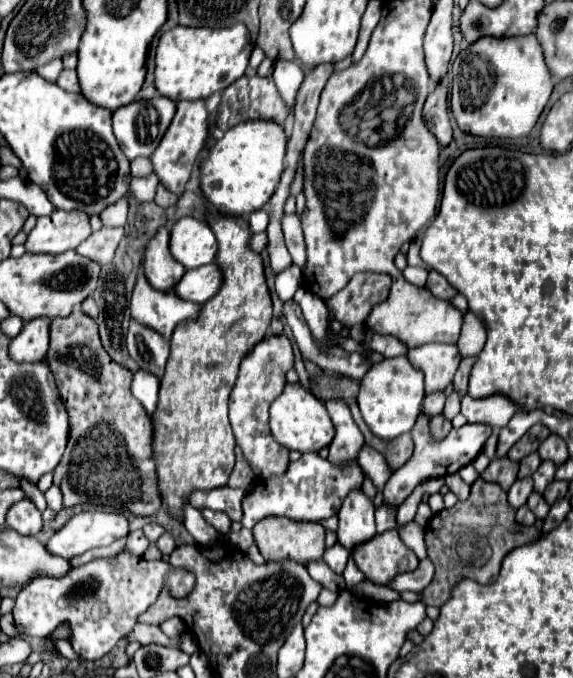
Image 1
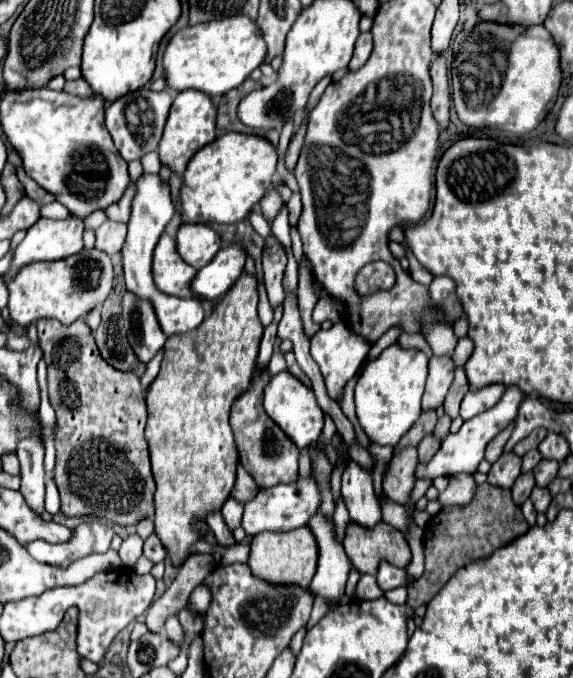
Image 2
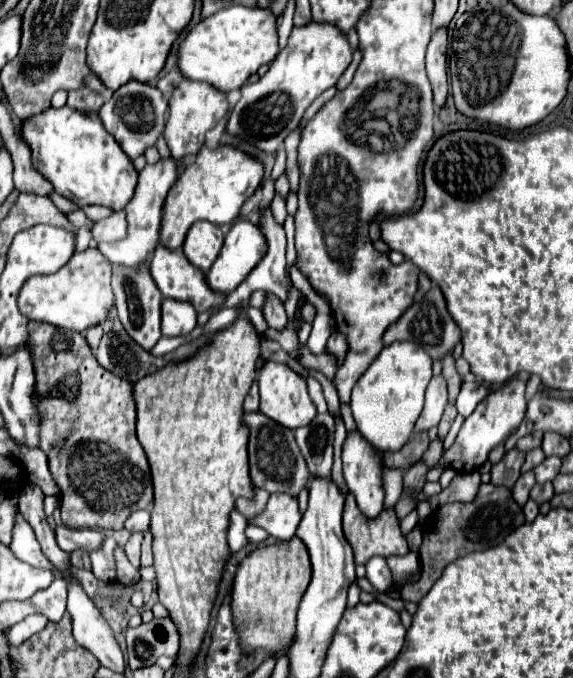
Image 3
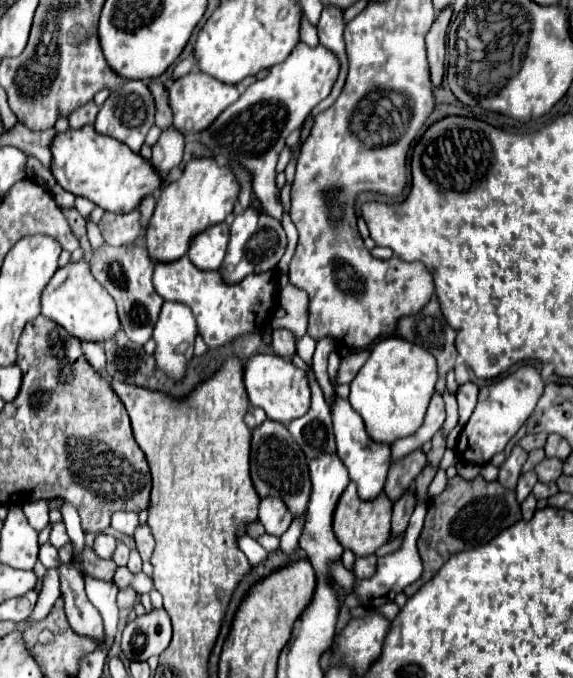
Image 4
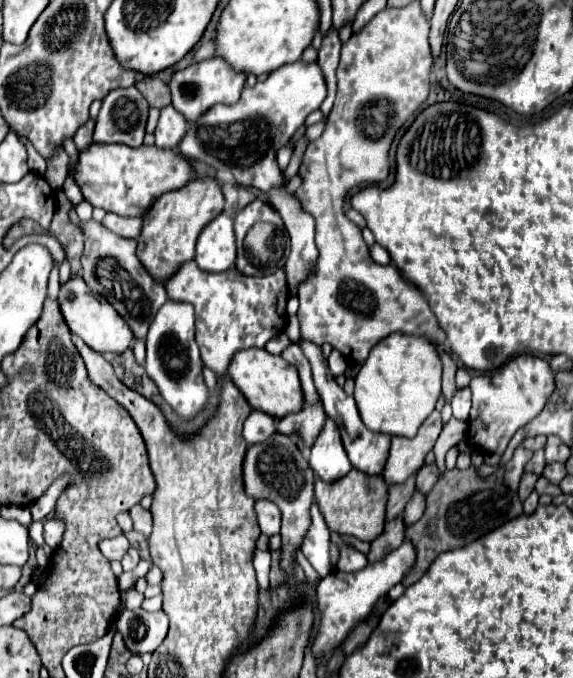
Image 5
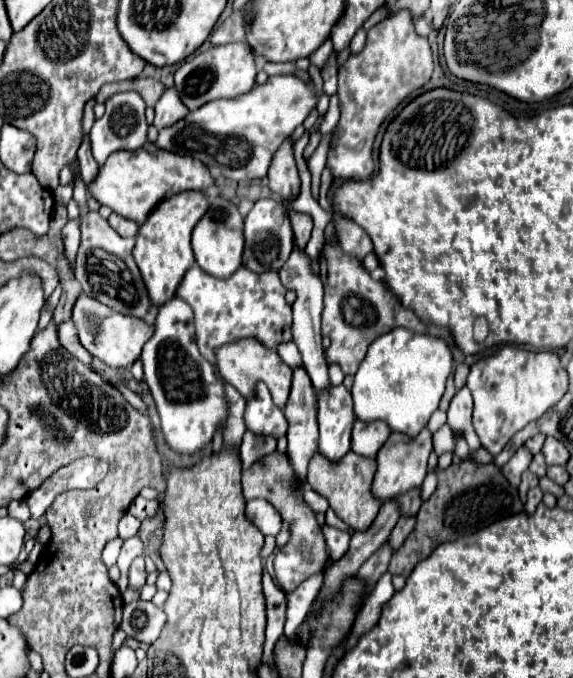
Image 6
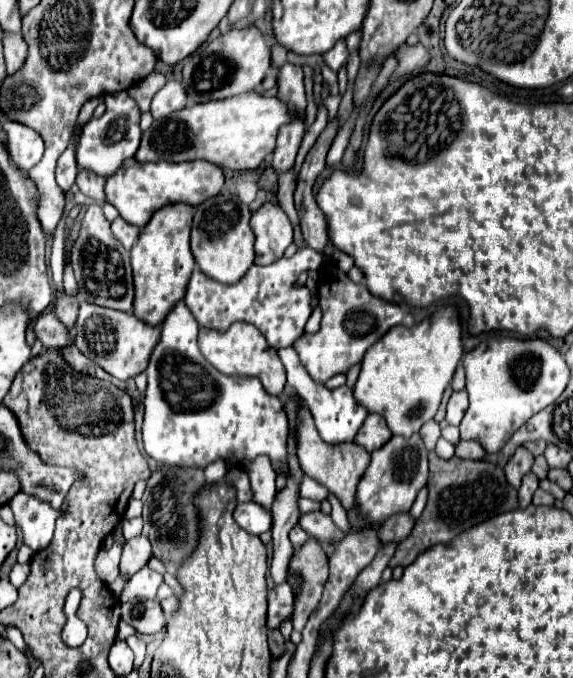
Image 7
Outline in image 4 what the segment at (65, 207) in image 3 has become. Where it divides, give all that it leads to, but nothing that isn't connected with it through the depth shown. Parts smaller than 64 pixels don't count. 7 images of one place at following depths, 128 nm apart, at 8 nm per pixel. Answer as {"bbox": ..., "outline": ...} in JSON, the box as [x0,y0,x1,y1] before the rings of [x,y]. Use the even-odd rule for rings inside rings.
{"bbox":[64,208,92,258],"outline":[[[76,208],[64,210],[64,216],[66,216],[66,220],[68,220],[68,224],[70,224],[72,232],[74,232],[74,236],[78,238],[80,248],[84,250],[84,258],[86,258],[86,254],[92,250],[92,248],[90,248],[90,242],[88,242],[88,238],[86,238],[86,220],[78,214]]]}

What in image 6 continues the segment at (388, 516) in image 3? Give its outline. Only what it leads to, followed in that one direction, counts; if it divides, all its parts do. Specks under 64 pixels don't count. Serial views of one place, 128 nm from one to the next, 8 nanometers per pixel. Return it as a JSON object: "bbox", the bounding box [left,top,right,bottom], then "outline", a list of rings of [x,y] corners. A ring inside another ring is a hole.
{"bbox":[308,452,380,530],"outline":[[[314,452],[314,456],[308,462],[308,484],[312,490],[320,492],[330,508],[338,514],[338,518],[342,518],[350,528],[354,530],[364,530],[368,528],[368,524],[372,524],[372,520],[376,518],[376,512],[380,510],[380,500],[372,500],[370,494],[370,484],[372,484],[372,476],[376,472],[376,462],[372,458],[364,458],[356,452],[348,452],[342,460],[328,460],[324,454]]]}

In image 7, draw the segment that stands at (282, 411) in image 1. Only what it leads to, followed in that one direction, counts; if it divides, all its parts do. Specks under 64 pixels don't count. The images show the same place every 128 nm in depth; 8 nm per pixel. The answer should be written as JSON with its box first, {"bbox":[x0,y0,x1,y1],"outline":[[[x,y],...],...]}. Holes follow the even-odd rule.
{"bbox":[198,322,286,396],"outline":[[[236,322],[224,332],[214,330],[214,328],[200,328],[198,346],[200,346],[200,352],[204,354],[204,358],[212,366],[216,366],[216,370],[220,370],[222,374],[228,374],[228,376],[256,376],[262,382],[262,386],[268,394],[272,394],[272,396],[282,394],[284,384],[286,384],[284,366],[280,364],[280,358],[278,358],[276,350],[272,350],[268,346],[264,336],[260,336],[260,332],[252,324]]]}

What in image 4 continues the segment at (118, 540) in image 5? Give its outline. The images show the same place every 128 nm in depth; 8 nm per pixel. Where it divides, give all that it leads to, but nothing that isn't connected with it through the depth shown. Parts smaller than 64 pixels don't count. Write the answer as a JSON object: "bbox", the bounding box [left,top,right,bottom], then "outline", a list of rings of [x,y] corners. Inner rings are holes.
{"bbox":[94,534,118,558],"outline":[[[98,534],[96,540],[94,540],[94,552],[100,558],[112,558],[116,544],[118,544],[118,540],[112,534]]]}

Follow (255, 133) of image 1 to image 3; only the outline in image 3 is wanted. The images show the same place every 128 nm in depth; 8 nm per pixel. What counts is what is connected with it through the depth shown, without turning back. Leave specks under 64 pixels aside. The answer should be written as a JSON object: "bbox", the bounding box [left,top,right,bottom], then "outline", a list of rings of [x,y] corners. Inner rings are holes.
{"bbox":[160,146,264,250],"outline":[[[220,146],[218,150],[202,148],[196,158],[186,164],[184,172],[178,176],[176,184],[168,192],[162,210],[162,226],[160,226],[160,244],[168,250],[178,250],[184,244],[186,232],[198,220],[206,220],[212,224],[230,224],[238,218],[240,206],[254,194],[262,180],[264,168],[254,158],[232,146]]]}

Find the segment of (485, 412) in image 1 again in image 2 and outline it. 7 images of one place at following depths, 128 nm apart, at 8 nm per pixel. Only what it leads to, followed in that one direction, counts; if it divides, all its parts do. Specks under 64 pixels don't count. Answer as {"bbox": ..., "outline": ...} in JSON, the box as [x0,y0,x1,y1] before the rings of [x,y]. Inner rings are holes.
{"bbox":[460,384,504,420],"outline":[[[490,384],[486,388],[470,388],[460,404],[460,416],[464,420],[492,408],[492,404],[496,404],[496,400],[500,400],[504,392],[502,384]]]}

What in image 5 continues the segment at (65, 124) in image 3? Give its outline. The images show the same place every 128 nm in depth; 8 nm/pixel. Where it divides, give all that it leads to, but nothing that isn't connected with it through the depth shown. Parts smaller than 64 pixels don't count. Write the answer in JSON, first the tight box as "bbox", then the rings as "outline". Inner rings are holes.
{"bbox":[76,144,194,216],"outline":[[[92,144],[86,152],[80,152],[80,162],[76,166],[76,182],[84,198],[106,212],[120,216],[144,216],[156,198],[162,194],[184,188],[194,178],[192,164],[174,150],[140,146],[128,148],[126,144]]]}

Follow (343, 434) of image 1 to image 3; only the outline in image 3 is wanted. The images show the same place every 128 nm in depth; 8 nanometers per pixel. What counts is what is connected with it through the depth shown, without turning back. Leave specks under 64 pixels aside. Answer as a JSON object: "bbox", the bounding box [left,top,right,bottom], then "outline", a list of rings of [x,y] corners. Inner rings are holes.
{"bbox":[328,332,348,364],"outline":[[[334,332],[328,340],[328,354],[338,356],[338,364],[342,364],[346,352],[348,352],[348,342],[344,340],[344,336],[340,336],[340,332]]]}

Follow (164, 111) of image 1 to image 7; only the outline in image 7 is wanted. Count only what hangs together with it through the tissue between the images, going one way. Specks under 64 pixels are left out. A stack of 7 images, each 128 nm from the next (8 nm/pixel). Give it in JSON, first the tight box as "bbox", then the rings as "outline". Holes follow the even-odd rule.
{"bbox":[76,92,142,178],"outline":[[[128,92],[106,94],[104,104],[106,104],[106,112],[100,118],[92,118],[82,128],[78,148],[76,148],[76,162],[80,170],[88,170],[98,176],[110,178],[124,164],[124,160],[136,154],[142,130],[140,130],[140,108],[128,96]]]}

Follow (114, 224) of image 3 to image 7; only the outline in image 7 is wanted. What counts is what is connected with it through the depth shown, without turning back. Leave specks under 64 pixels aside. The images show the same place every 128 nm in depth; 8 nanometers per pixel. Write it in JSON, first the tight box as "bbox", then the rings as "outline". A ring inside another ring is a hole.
{"bbox":[112,218,140,250],"outline":[[[116,218],[116,220],[112,222],[112,232],[114,232],[114,236],[122,242],[122,246],[124,246],[126,250],[130,250],[130,248],[134,246],[134,242],[138,240],[140,228],[136,228],[136,226],[132,226],[132,224],[126,224],[122,218]]]}

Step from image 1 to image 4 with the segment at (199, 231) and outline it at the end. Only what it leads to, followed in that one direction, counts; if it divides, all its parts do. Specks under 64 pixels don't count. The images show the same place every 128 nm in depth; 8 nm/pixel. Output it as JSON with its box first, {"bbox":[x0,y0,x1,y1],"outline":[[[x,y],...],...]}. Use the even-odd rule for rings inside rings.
{"bbox":[188,222,230,270],"outline":[[[226,222],[214,224],[204,232],[200,232],[196,240],[192,240],[188,258],[200,270],[220,270],[228,242],[230,242],[230,226]]]}

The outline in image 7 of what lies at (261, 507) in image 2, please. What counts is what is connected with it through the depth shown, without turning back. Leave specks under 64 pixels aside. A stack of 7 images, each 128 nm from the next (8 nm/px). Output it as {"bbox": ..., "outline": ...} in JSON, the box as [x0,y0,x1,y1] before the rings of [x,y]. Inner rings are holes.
{"bbox":[234,502,272,536],"outline":[[[252,502],[238,504],[234,510],[234,520],[240,528],[244,528],[246,532],[256,534],[256,536],[270,530],[270,526],[272,526],[270,512],[264,512],[264,508],[258,508],[258,504],[252,504]]]}

